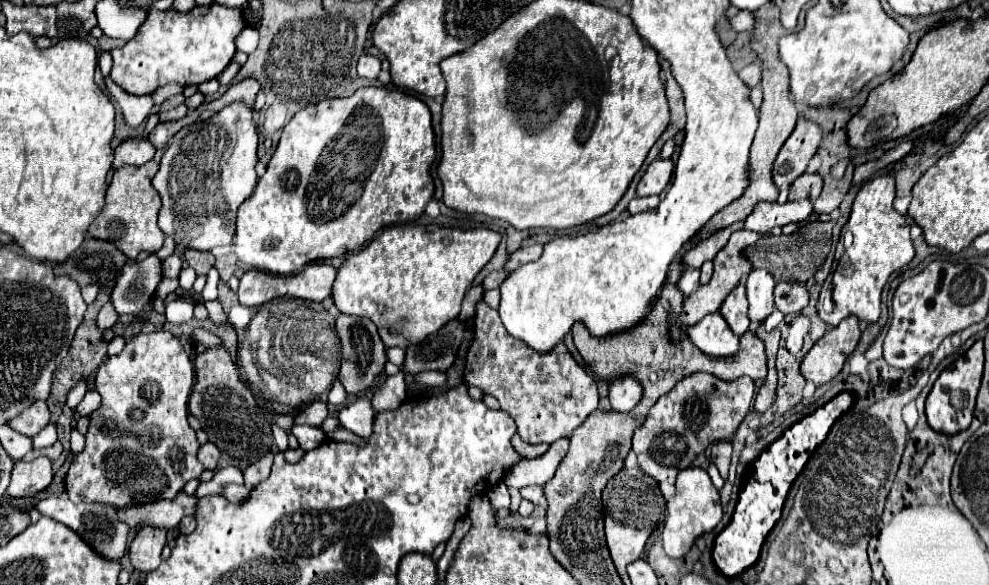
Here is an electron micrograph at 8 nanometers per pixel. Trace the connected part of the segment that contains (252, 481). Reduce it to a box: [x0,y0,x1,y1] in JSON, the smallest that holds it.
[243,455,273,491]

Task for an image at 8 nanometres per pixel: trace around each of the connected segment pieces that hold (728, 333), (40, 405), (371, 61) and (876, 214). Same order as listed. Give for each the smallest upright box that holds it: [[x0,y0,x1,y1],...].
[[687,313,739,357],[9,401,49,437],[357,53,381,79],[819,175,915,327]]

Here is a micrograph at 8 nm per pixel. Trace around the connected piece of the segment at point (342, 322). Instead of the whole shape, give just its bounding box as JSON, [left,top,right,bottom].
[335,313,387,393]

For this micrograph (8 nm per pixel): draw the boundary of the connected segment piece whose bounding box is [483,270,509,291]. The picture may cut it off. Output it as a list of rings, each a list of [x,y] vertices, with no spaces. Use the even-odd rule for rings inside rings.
[[[504,270],[497,271],[497,273],[491,273],[491,275],[487,275],[485,277],[485,281],[483,281],[483,289],[485,291],[489,291],[491,289],[499,288],[501,283],[507,278],[507,273]]]

